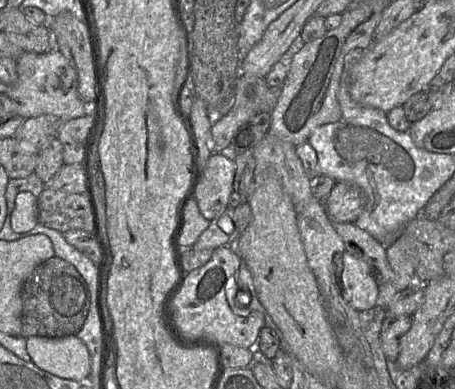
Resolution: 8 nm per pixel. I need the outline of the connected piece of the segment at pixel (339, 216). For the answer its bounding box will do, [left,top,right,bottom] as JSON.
[323,182,366,223]

